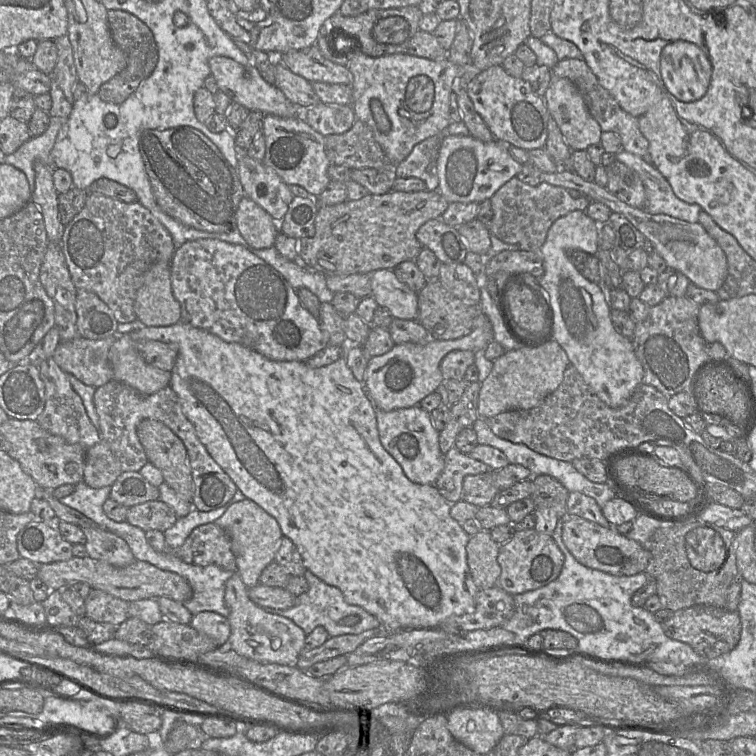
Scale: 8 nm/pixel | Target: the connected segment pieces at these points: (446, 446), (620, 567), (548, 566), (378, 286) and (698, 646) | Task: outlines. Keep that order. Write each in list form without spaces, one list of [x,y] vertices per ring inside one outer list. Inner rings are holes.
[[[473,382],[463,393],[460,401],[450,407],[449,420],[439,432],[439,447],[445,455],[454,446],[457,435],[465,428],[472,427],[477,420],[477,407],[482,382]]]
[[[569,514],[561,519],[563,520],[563,543],[582,565],[616,576],[632,576],[645,572],[650,561],[649,550],[616,531],[614,527],[618,525],[605,528],[597,523]]]
[[[533,529],[517,530],[511,540],[499,548],[501,574],[497,585],[511,595],[535,590],[551,583],[560,575],[565,557],[553,537]]]
[[[380,269],[370,274],[371,296],[377,304],[389,310],[397,319],[416,320],[418,295],[401,282],[391,269]]]
[[[694,605],[675,611],[672,617],[662,624],[663,631],[669,638],[688,644],[700,656],[714,659],[732,651],[740,641],[741,619],[738,611],[727,611],[713,606]]]

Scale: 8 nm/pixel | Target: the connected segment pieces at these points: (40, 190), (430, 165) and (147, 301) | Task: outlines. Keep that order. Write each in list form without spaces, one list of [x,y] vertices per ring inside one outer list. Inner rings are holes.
[[[35,161],[33,164],[35,171],[35,187],[31,194],[31,200],[40,209],[48,240],[52,243],[60,243],[64,231],[58,212],[58,192],[56,191],[50,164]]]
[[[445,131],[416,144],[411,153],[393,168],[394,177],[419,178],[426,184],[426,190],[438,190],[437,158],[444,137]]]
[[[157,261],[148,271],[144,284],[137,293],[134,309],[137,319],[145,326],[170,326],[181,321],[181,305],[175,298],[171,282],[171,263]]]

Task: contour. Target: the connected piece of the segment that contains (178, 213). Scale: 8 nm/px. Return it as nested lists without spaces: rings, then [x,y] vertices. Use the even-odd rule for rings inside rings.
[[[177,126],[163,131],[144,130],[139,137],[139,150],[149,177],[158,207],[186,227],[215,233],[228,233],[237,228],[236,214],[245,196],[237,168],[234,168],[220,149],[201,131],[191,126]]]

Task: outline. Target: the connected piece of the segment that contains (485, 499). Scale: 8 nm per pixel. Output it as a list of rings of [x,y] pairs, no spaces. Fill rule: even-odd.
[[[494,470],[468,475],[463,480],[461,500],[477,507],[489,506],[499,492],[494,482]]]

